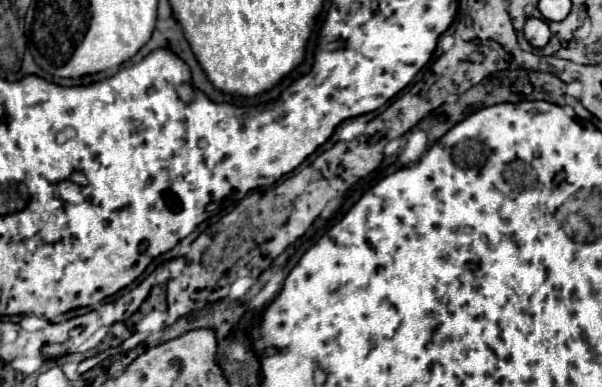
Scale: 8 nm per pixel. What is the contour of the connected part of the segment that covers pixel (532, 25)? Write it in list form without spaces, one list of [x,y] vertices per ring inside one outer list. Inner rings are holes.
[[[528,18],[524,24],[524,36],[526,40],[534,46],[534,48],[542,48],[546,46],[546,42],[550,40],[550,28],[546,20],[540,18]]]

